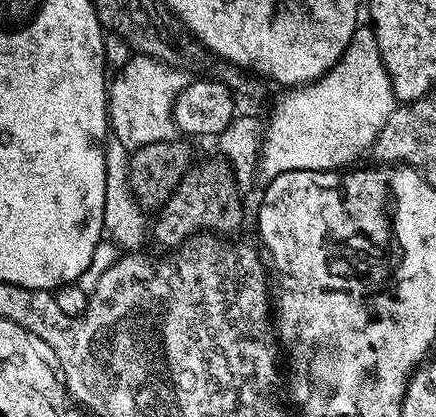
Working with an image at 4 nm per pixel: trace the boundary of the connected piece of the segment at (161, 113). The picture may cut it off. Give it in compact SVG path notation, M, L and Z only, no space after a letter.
M132 54L123 67L114 72L109 83L109 131L129 149L149 145L151 142L165 142L176 134L171 114L177 97L187 88L188 72L181 67L170 67L160 59L148 55Z

